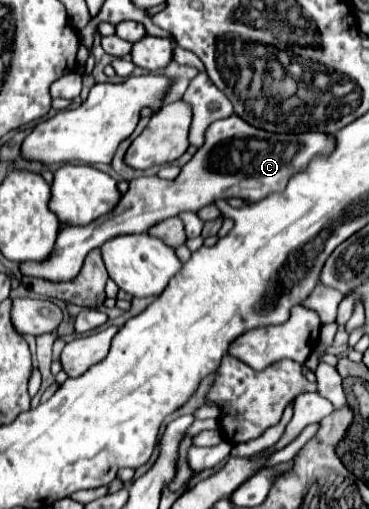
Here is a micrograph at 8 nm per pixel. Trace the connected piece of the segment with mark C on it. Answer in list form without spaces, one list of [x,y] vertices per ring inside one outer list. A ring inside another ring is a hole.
[[[235,114],[225,120],[217,120],[207,128],[205,144],[183,166],[181,174],[175,180],[163,180],[159,176],[143,176],[131,180],[129,190],[121,196],[113,212],[99,216],[97,220],[93,220],[93,224],[87,226],[67,226],[63,232],[59,232],[57,246],[53,248],[53,256],[49,260],[43,260],[41,264],[19,264],[19,272],[53,282],[73,280],[79,274],[85,256],[105,240],[121,234],[147,232],[153,224],[165,218],[177,216],[183,210],[197,212],[199,208],[213,204],[215,200],[227,200],[235,196],[257,202],[271,192],[285,190],[289,178],[301,172],[313,156],[329,152],[333,152],[333,136],[329,134],[271,134],[259,128],[251,128]]]

